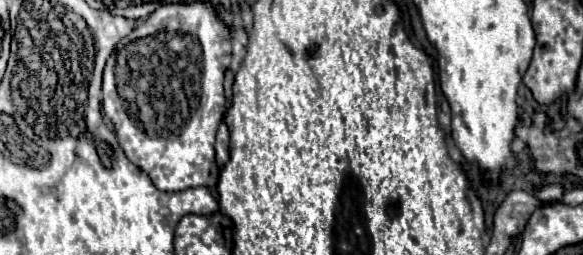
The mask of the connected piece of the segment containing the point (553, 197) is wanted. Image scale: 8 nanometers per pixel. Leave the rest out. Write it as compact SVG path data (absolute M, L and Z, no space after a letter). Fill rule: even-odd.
M543 186L537 194L537 198L541 202L557 202L563 196L563 188L561 186Z

